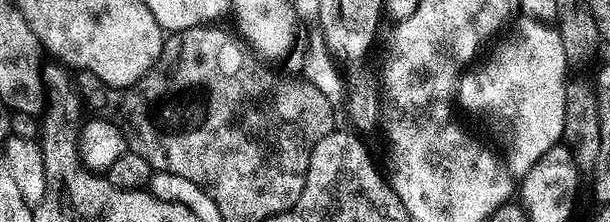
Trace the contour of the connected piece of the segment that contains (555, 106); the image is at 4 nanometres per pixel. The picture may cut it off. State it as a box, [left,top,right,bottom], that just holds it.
[458,16,570,164]

